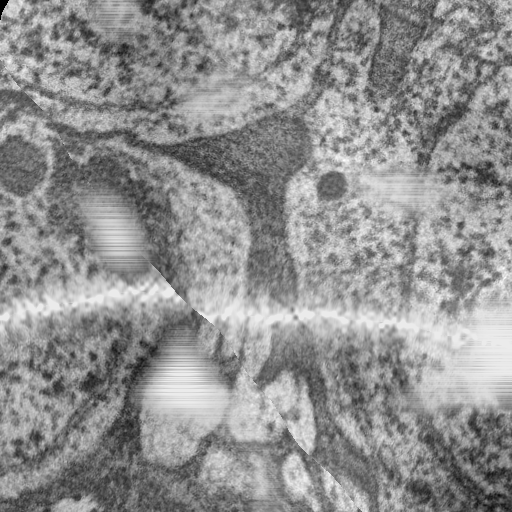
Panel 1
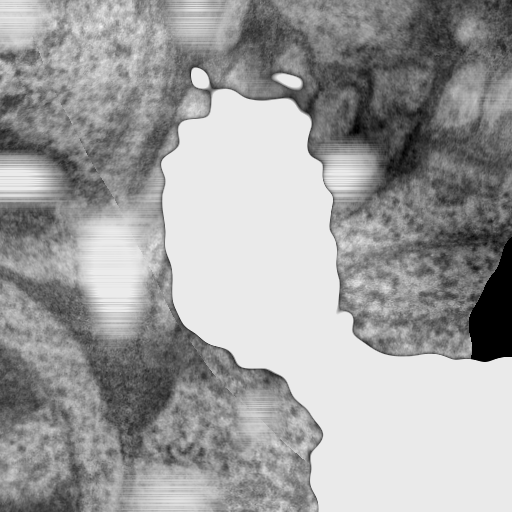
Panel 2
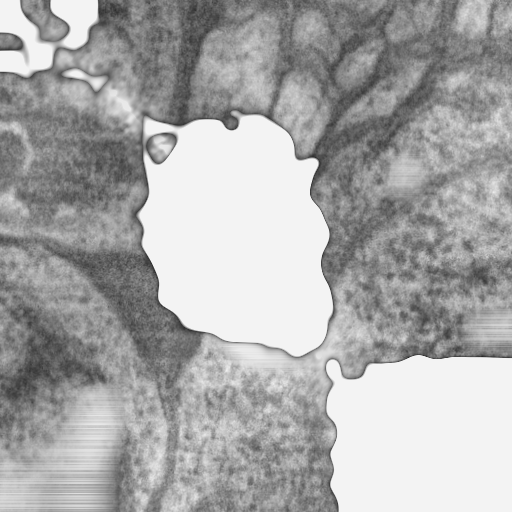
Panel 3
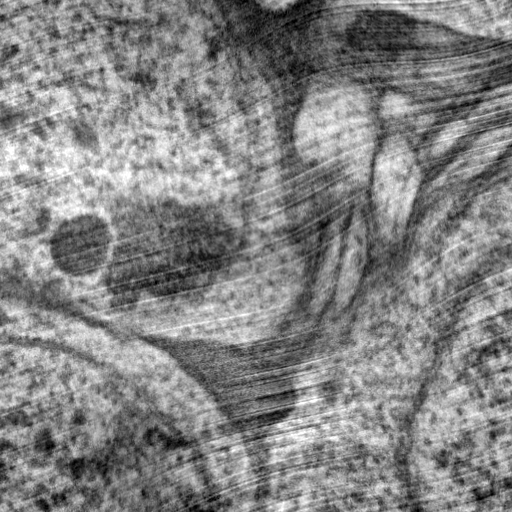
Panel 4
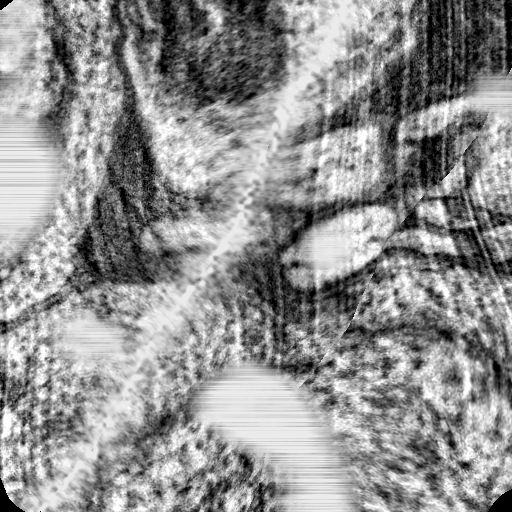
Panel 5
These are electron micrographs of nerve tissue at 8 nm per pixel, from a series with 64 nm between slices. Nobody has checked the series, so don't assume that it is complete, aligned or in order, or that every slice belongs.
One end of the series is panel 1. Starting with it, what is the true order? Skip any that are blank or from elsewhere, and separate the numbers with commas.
1, 4, 3, 2, 5

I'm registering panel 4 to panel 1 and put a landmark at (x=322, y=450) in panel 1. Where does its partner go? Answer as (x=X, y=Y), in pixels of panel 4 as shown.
(x=434, y=167)

